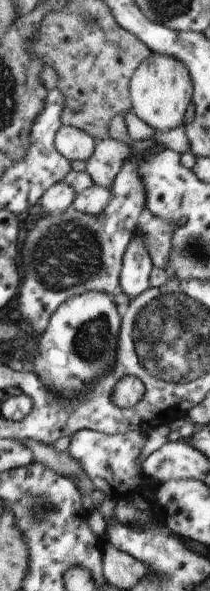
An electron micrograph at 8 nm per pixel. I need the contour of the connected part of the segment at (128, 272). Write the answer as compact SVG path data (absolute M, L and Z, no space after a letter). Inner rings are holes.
M134 237L122 257L122 269L120 269L120 293L134 301L138 295L144 295L144 291L150 287L150 273L152 273L152 261L146 255L142 243L138 237Z

